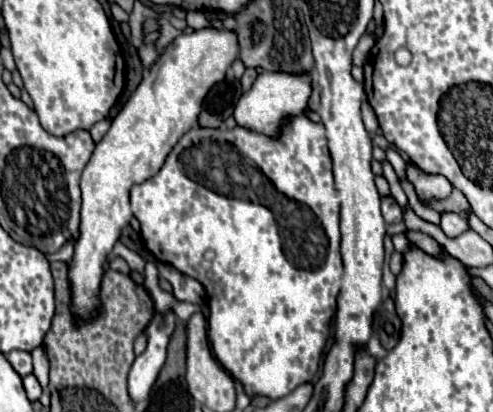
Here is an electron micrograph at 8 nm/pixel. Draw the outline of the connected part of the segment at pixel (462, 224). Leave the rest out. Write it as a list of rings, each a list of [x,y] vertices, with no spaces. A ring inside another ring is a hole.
[[[445,212],[445,214],[441,214],[441,228],[443,228],[443,232],[445,232],[449,238],[455,238],[457,234],[469,230],[467,220],[461,218],[461,216],[455,214],[455,212]]]

